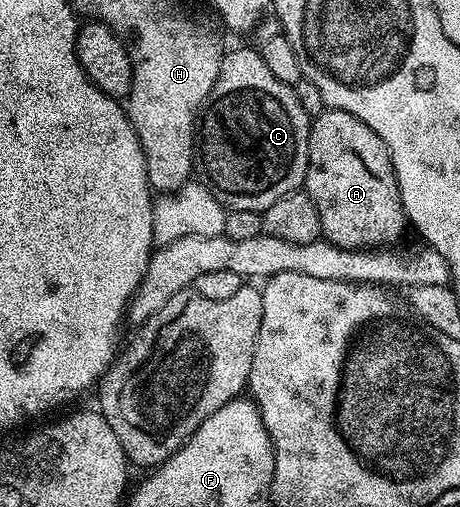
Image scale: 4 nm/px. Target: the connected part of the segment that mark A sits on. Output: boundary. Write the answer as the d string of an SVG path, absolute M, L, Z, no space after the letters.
M327 109L313 116L304 190L316 205L326 242L346 251L386 249L408 231L386 142L352 113Z

